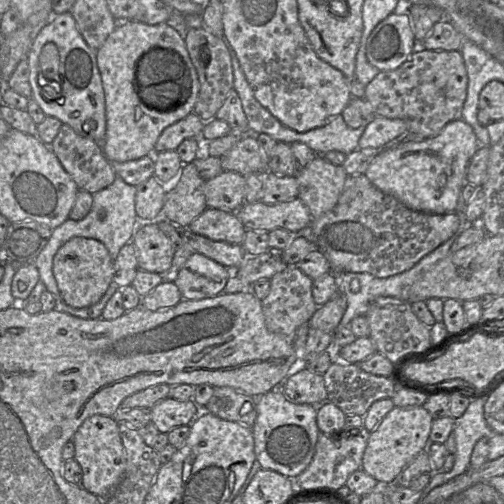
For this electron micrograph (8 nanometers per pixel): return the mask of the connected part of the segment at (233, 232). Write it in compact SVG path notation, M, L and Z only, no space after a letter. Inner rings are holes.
M208 207L188 227L193 233L211 240L239 245L247 231L235 212Z

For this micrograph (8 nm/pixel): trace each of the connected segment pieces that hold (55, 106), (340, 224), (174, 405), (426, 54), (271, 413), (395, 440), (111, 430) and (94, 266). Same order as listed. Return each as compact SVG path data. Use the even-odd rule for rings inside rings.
M65 12L54 15L41 29L26 56L26 60L29 66L31 98L39 105L44 114L57 118L80 135L92 139L103 151L106 135L106 111L96 51L85 42L72 14ZM48 42L54 43L59 52L60 94L53 94L47 91L45 87L40 85L41 79L38 77L40 72L39 54L43 46Z
M351 174L346 178L337 204L320 218L314 218L311 228L315 244L329 261L333 274L369 273L379 278L387 278L411 269L454 234L460 234L463 221L456 213L430 214L410 210L393 196L376 188L364 174Z
M171 397L161 399L151 408L151 421L160 433L169 433L174 428L191 425L202 408L194 400L181 401Z
M414 51L397 69L380 71L364 87L364 98L371 104L374 116L402 119L407 123L408 133L424 138L437 136L443 128L454 120L461 119L467 91L467 71L461 53L457 51Z
M281 389L257 397L257 418L252 427L255 458L262 469L272 470L288 478L297 478L311 463L319 435L317 406L295 404Z
M423 406L394 407L370 432L361 469L379 485L397 483L404 468L428 447L432 421L433 418Z
M93 415L87 418L75 432L73 442L74 459L83 471L81 486L103 500L119 484L126 470L125 450L118 421L114 416Z
M74 237L63 244L53 258L53 275L60 296L66 304L74 308L84 308L95 304L113 282L114 261L106 246L97 239Z

